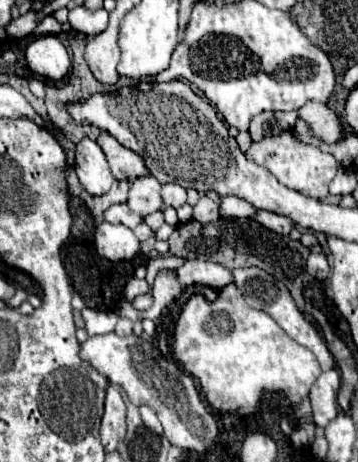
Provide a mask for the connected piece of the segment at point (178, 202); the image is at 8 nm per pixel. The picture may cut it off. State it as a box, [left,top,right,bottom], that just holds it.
[161,185,187,209]

